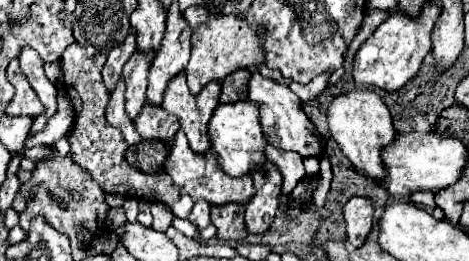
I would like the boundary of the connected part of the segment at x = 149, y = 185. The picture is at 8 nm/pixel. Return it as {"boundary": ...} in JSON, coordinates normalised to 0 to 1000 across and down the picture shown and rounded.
{"boundary":[[[156,165],[139,188],[139,203],[130,211],[130,272],[139,295],[139,326],[143,326],[143,356],[151,372],[151,395],[160,410],[160,479],[156,479],[156,510],[147,525],[151,548],[151,586],[156,609],[194,663],[194,678],[224,724],[224,739],[254,739],[267,755],[301,755],[301,762],[318,762],[322,778],[352,778],[360,785],[360,801],[369,808],[373,831],[382,839],[399,839],[407,801],[412,801],[412,770],[407,755],[386,755],[382,732],[369,716],[365,678],[356,663],[301,663],[296,648],[279,640],[267,617],[267,533],[258,525],[258,510],[249,490],[235,483],[224,464],[224,402],[232,395],[232,349],[220,326],[215,303],[215,257],[224,241],[224,211],[207,203],[203,218],[190,218],[181,180]]]}

